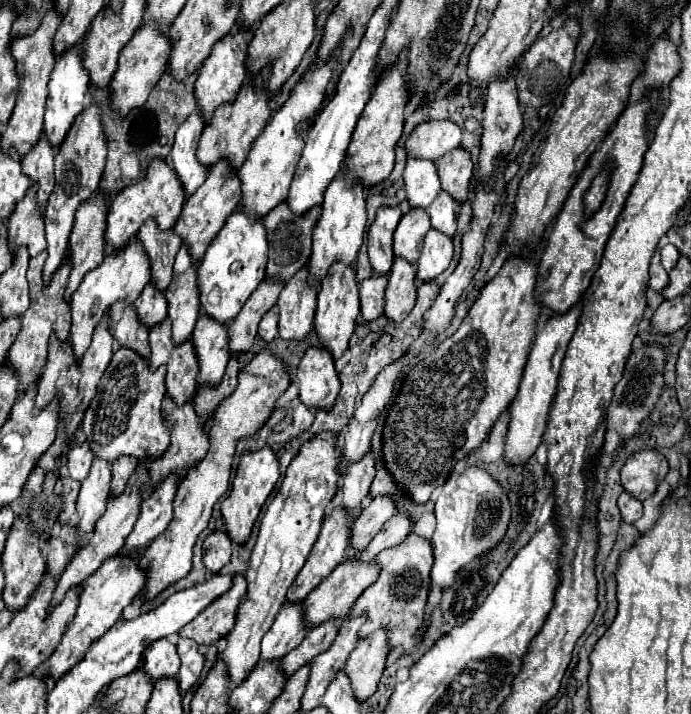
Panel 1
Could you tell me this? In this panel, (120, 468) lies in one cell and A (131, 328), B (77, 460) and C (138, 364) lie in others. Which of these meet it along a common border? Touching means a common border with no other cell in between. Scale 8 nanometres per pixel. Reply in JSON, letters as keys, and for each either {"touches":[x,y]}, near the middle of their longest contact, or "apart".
{"A":"apart","B":"apart","C":{"touches":[126,455]}}

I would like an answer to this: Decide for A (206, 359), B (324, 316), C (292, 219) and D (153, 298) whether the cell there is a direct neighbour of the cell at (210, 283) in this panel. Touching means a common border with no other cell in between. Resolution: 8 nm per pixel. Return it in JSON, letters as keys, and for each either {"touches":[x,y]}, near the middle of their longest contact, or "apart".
{"A":{"touches":[214,318]},"B":"apart","C":{"touches":[268,245]},"D":"apart"}

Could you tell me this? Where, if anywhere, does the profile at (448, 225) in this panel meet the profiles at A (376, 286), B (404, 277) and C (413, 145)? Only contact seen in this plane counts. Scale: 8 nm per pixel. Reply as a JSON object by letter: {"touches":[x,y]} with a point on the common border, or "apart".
{"A":"apart","B":"apart","C":"apart"}

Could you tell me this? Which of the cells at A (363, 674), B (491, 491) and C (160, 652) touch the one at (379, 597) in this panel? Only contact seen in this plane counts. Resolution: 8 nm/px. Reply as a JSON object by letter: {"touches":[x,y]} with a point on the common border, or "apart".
{"A":{"touches":[386,636]},"B":{"touches":[432,563]},"C":"apart"}

